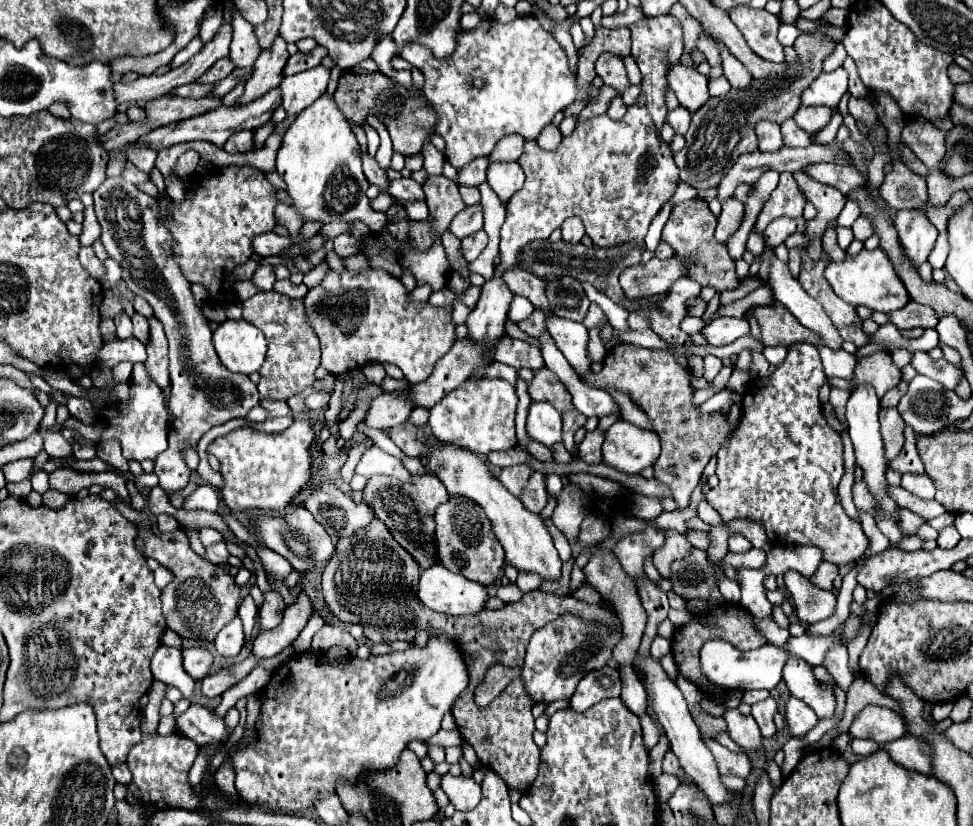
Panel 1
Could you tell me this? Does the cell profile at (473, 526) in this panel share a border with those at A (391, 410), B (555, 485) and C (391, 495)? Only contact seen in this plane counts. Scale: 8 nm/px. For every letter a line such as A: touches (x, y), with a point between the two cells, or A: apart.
A: apart
B: apart
C: touches (434, 527)

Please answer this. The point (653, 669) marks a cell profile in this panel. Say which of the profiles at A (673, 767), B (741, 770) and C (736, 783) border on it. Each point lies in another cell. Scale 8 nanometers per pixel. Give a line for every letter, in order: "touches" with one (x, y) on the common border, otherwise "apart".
A: touches (677, 758)
B: touches (713, 756)
C: touches (722, 783)

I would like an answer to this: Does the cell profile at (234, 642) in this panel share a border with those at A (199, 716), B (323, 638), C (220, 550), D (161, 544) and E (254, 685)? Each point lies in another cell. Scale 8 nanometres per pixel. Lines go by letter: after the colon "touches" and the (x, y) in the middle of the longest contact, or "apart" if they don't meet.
A: apart
B: apart
C: apart
D: touches (223, 626)
E: apart

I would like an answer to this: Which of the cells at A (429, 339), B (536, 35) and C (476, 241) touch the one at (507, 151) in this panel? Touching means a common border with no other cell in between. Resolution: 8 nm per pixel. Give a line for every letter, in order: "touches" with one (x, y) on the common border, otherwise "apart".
A: apart
B: touches (502, 138)
C: apart

